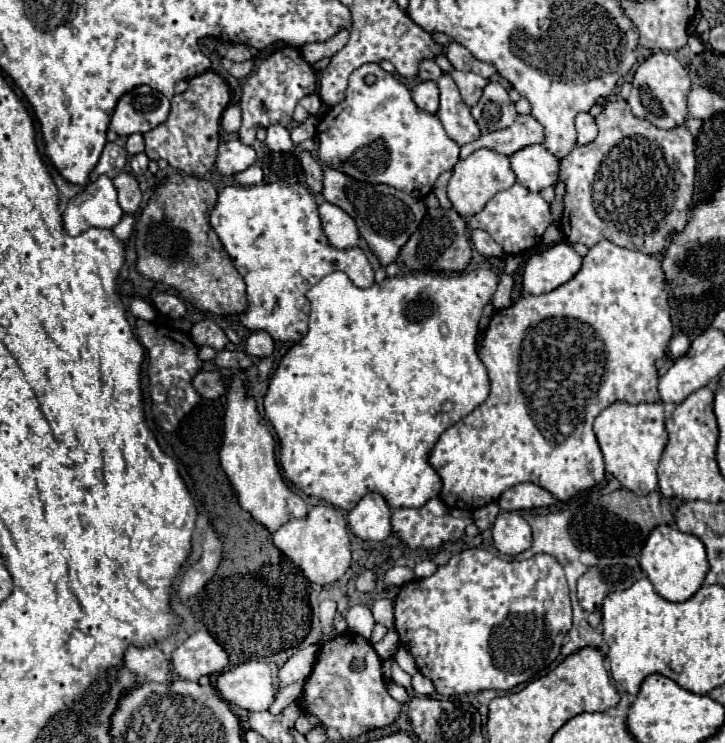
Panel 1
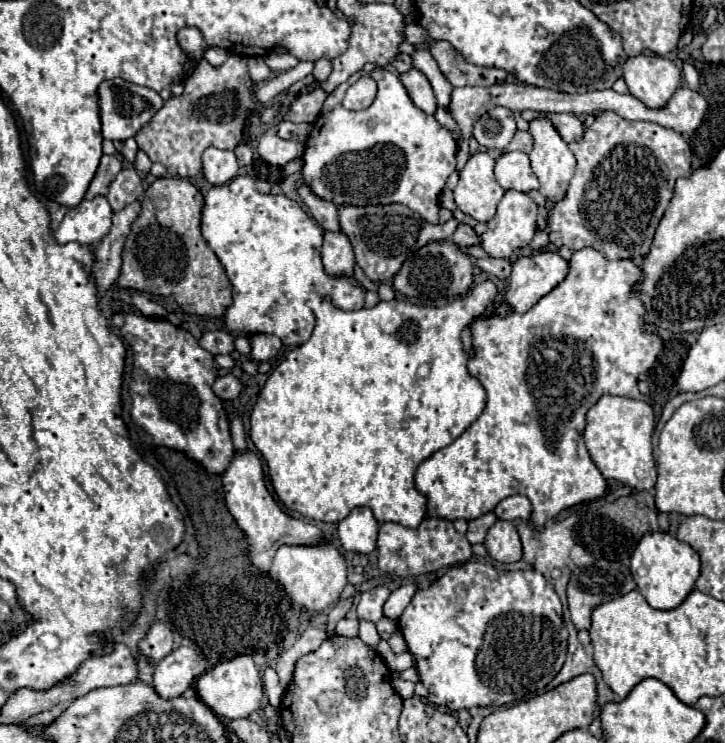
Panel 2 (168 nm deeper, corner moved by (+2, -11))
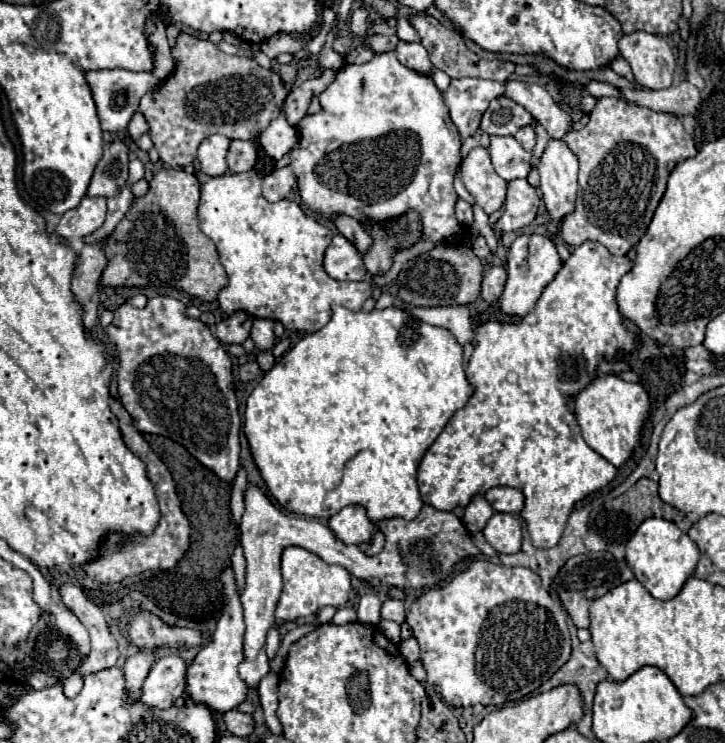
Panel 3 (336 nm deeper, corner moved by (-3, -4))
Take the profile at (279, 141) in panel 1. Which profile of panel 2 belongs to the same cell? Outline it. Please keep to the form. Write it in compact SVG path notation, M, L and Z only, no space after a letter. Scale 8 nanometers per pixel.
M272 125L260 139L256 151L260 157L272 165L284 167L288 161L304 155L304 143L298 141L284 141L276 135L276 125Z

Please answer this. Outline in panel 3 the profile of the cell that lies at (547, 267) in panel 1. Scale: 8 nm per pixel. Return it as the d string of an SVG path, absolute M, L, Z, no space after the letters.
M521 234L521 236L517 236L517 240L511 244L509 256L507 256L509 278L507 278L505 290L499 298L501 314L517 316L517 318L529 314L535 308L543 288L555 278L559 268L561 268L561 260L559 260L557 248L547 236L539 236L539 234Z

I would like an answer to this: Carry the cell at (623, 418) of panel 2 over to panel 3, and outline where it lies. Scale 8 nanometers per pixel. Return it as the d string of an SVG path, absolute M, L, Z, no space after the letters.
M615 374L593 378L579 394L571 398L571 410L585 442L613 466L621 466L637 448L645 416L649 412L649 396L637 382L625 382Z

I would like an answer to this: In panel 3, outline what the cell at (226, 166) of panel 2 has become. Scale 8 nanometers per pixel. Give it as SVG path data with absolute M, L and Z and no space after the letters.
M213 134L199 144L197 160L199 160L201 172L205 172L207 176L223 176L229 172L227 160L225 160L227 150L229 150L229 142L231 140L227 136Z

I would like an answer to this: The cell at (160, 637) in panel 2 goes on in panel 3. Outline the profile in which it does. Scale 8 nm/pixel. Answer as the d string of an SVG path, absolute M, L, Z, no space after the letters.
M139 650L131 658L127 658L127 662L123 664L121 670L125 674L125 682L127 682L125 692L129 700L137 700L141 696L141 686L149 674L151 664L153 664L153 652L149 650Z

